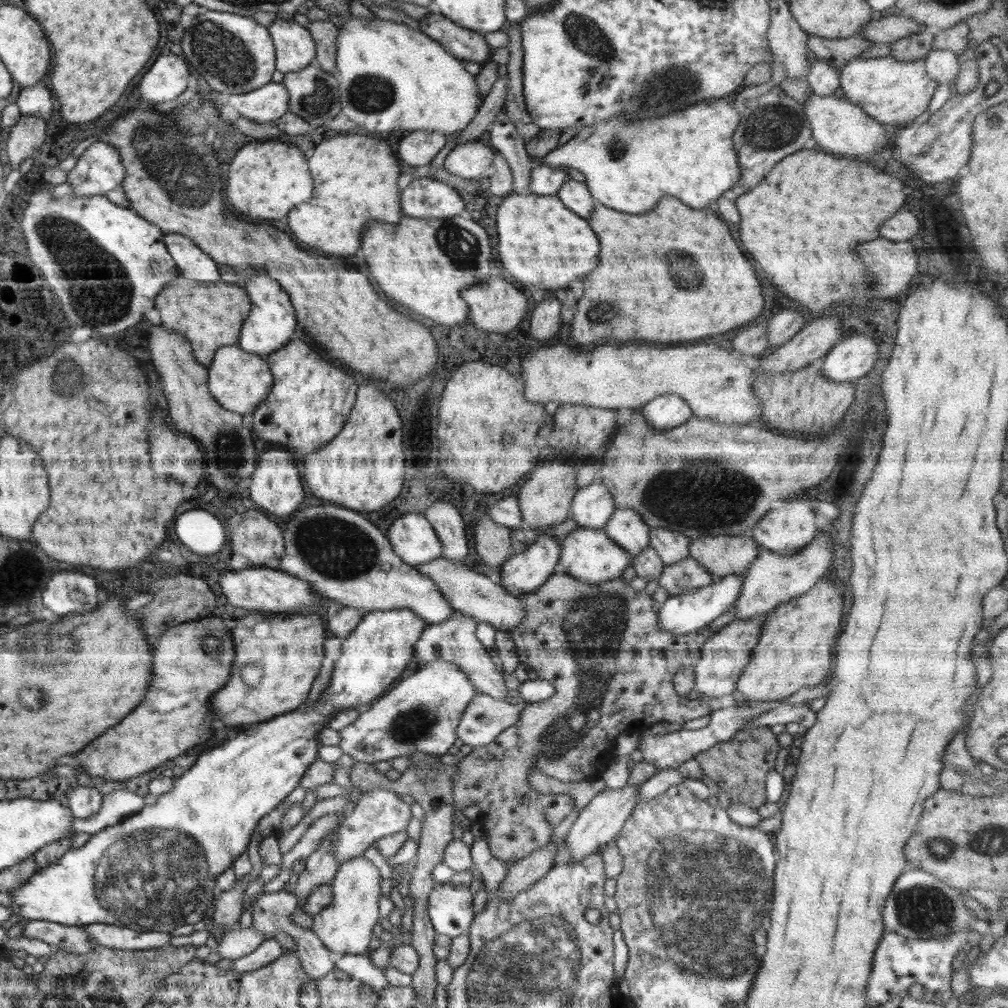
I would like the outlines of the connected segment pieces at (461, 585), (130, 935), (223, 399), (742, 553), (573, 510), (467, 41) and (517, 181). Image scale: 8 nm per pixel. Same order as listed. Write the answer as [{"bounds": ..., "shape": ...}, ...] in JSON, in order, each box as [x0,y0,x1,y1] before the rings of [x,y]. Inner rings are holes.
[{"bounds":[416,556,526,631],"shape":[[[440,556],[437,560],[422,564],[416,569],[423,575],[434,579],[434,583],[438,585],[438,590],[442,591],[442,595],[448,600],[452,608],[462,612],[462,614],[472,616],[476,622],[484,621],[492,624],[494,628],[510,631],[514,626],[518,626],[522,622],[522,618],[526,616],[524,603],[520,597],[509,595],[502,585],[495,582],[493,577],[469,570],[462,563],[454,563]]]},{"bounds":[83,923,170,950],"shape":[[[94,923],[83,925],[98,944],[113,949],[146,950],[170,945],[170,933],[159,931],[137,932],[130,927],[116,926],[114,923]]]},{"bounds":[207,345,274,415],"shape":[[[237,345],[222,346],[215,352],[207,368],[210,394],[230,412],[245,415],[253,414],[259,404],[266,400],[274,384],[273,374],[263,356],[244,352]]]},{"bounds":[689,534,760,577],"shape":[[[750,534],[692,539],[689,556],[709,573],[724,577],[746,572],[760,548]]]},{"bounds":[569,479,615,528],"shape":[[[600,479],[577,489],[570,505],[569,518],[578,527],[603,528],[614,514],[615,504],[606,485]]]},{"bounds":[419,9,492,63],"shape":[[[434,9],[419,20],[419,29],[462,62],[482,63],[492,56],[484,34],[458,26]]]},{"bounds":[490,112,534,194],"shape":[[[498,112],[491,123],[490,144],[505,158],[513,174],[511,193],[530,194],[530,172],[534,168],[525,149],[525,142],[517,130],[508,124],[507,112]]]}]

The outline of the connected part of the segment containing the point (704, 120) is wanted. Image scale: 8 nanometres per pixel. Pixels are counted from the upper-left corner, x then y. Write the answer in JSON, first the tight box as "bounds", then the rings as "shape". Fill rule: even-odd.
{"bounds":[541,97,740,214],"shape":[[[726,97],[711,100],[692,104],[656,120],[624,120],[616,116],[589,127],[582,126],[574,138],[542,157],[541,164],[576,168],[586,177],[586,186],[596,202],[615,211],[642,214],[652,210],[660,198],[668,194],[682,200],[686,206],[706,208],[740,180],[738,151],[732,142],[740,115]]]}

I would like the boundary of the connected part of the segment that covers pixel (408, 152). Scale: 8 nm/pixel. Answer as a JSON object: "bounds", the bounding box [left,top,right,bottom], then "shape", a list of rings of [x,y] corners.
{"bounds":[400,130,446,170],"shape":[[[418,130],[407,134],[400,141],[401,164],[410,164],[410,170],[416,166],[426,166],[446,146],[446,134],[438,131]]]}

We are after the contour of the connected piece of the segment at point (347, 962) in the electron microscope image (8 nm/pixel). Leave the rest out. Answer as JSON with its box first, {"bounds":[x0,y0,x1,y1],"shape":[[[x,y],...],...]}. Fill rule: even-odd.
{"bounds":[335,955,390,994],"shape":[[[338,955],[335,957],[335,967],[354,978],[358,978],[364,984],[370,985],[378,994],[382,993],[382,989],[386,985],[390,985],[383,970],[376,968],[368,955]]]}

